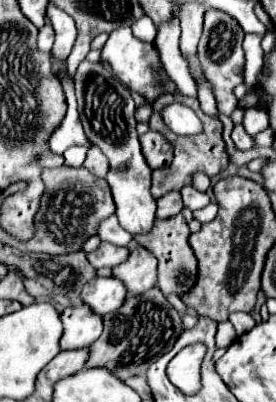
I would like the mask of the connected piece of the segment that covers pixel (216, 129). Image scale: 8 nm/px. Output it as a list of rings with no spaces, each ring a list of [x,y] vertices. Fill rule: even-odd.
[[[163,94],[153,104],[153,114],[148,122],[149,129],[157,131],[172,142],[174,148],[174,160],[168,168],[159,168],[152,170],[152,187],[151,194],[154,198],[160,198],[162,194],[170,192],[170,190],[180,190],[184,186],[190,186],[192,184],[192,176],[196,172],[206,172],[210,178],[222,174],[226,168],[228,168],[228,154],[226,154],[226,148],[224,148],[224,140],[222,140],[222,122],[220,120],[214,120],[214,118],[208,118],[200,106],[198,106],[198,100],[196,98],[186,98],[186,96],[180,96],[176,94]],[[173,102],[182,102],[182,104],[188,104],[196,114],[198,118],[202,120],[202,132],[200,134],[194,134],[194,136],[176,136],[168,129],[160,116],[160,110],[164,106]]]

